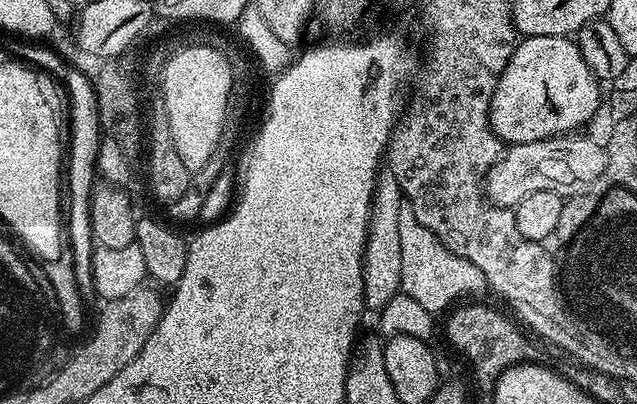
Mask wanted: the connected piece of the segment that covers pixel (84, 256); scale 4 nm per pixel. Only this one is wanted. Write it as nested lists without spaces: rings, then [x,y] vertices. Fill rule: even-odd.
[[[24,42],[18,53],[19,59],[25,65],[39,70],[41,73],[49,72],[52,76],[57,76],[64,83],[64,88],[68,91],[68,120],[66,124],[72,133],[66,136],[66,192],[72,195],[72,205],[67,205],[66,219],[68,224],[70,247],[72,248],[74,278],[77,279],[77,288],[84,298],[96,296],[94,290],[94,274],[92,273],[92,249],[94,241],[92,239],[92,219],[90,218],[89,204],[92,202],[94,183],[98,173],[96,170],[96,159],[102,139],[102,129],[100,127],[100,111],[98,110],[98,98],[96,97],[95,83],[80,68],[75,68],[72,64],[67,64],[56,52],[51,52],[48,48],[35,48],[35,43]]]

